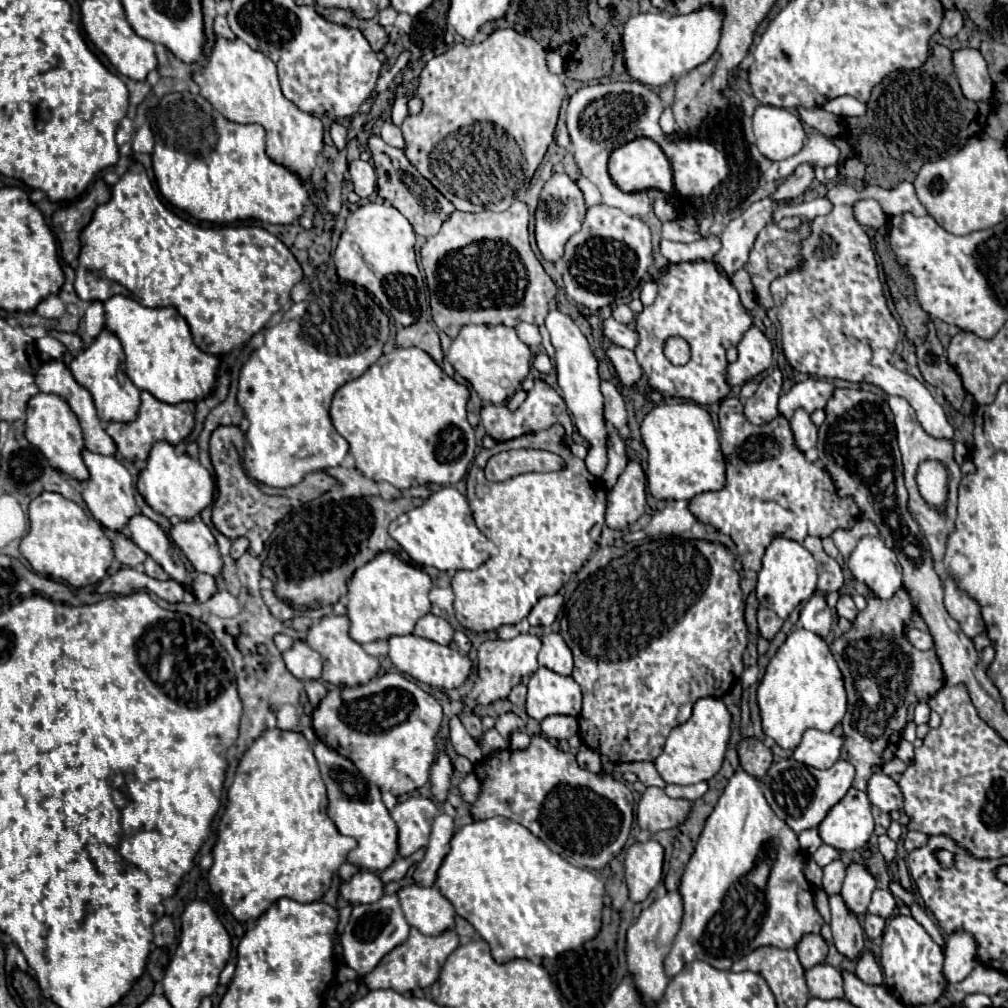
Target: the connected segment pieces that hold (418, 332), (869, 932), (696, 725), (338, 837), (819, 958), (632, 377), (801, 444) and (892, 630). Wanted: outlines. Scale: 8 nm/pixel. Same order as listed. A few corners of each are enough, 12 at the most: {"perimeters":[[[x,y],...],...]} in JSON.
{"perimeters":[[[432,322],[398,328],[402,348],[418,346],[442,366],[438,330]],[[866,914],[864,932],[868,938],[880,938],[886,920]],[[700,698],[656,758],[668,784],[710,780],[730,740],[720,698]],[[306,738],[240,758],[208,884],[230,914],[318,902],[356,840]],[[804,934],[796,954],[804,968],[824,962],[828,944],[820,934]],[[606,350],[624,386],[640,380],[642,368],[632,350]],[[796,410],[790,420],[796,448],[816,446],[818,430],[808,412]],[[904,588],[832,642],[848,692],[842,750],[866,790],[906,708],[944,686],[904,636]]]}

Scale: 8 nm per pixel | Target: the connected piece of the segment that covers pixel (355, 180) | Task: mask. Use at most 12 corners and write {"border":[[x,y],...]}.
{"border":[[370,162],[348,164],[350,182],[360,198],[376,188],[376,172]]}

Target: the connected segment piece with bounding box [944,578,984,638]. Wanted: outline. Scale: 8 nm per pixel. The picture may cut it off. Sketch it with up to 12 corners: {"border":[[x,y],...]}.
{"border":[[944,582],[944,604],[968,638],[984,632],[978,604]]}

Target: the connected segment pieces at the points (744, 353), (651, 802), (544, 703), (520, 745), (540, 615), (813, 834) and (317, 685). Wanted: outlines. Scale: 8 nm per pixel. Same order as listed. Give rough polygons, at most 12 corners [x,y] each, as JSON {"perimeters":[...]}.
{"perimeters":[[[752,326],[736,344],[728,384],[742,386],[772,364],[772,344]],[[646,788],[636,820],[654,834],[678,826],[690,800],[668,798]],[[540,666],[528,682],[526,712],[578,716],[580,686]],[[516,730],[510,734],[510,748],[524,750],[530,744],[526,732]],[[560,594],[540,598],[530,626],[550,626],[562,608]],[[816,829],[798,835],[802,850],[814,853],[823,844]],[[322,680],[304,682],[304,692],[316,706],[326,696]]]}

